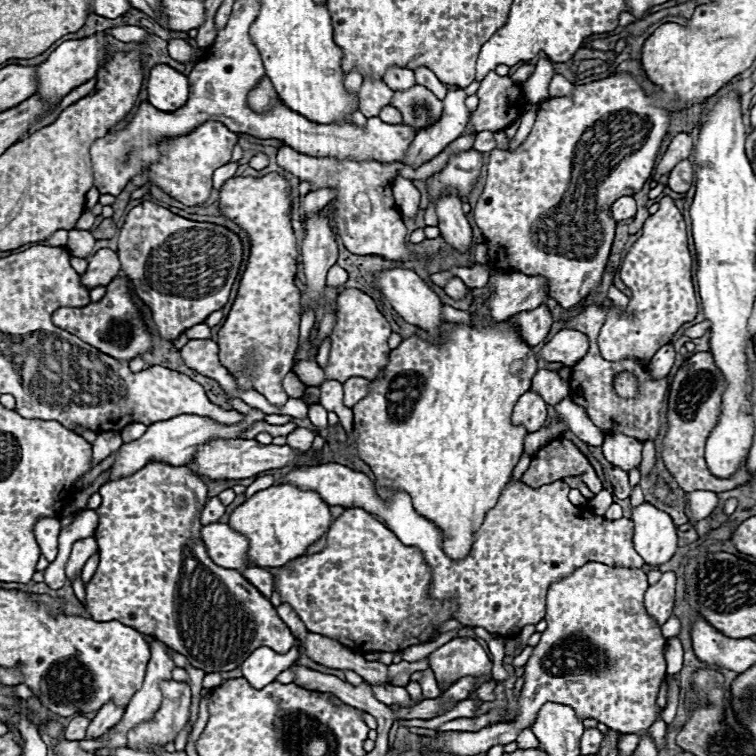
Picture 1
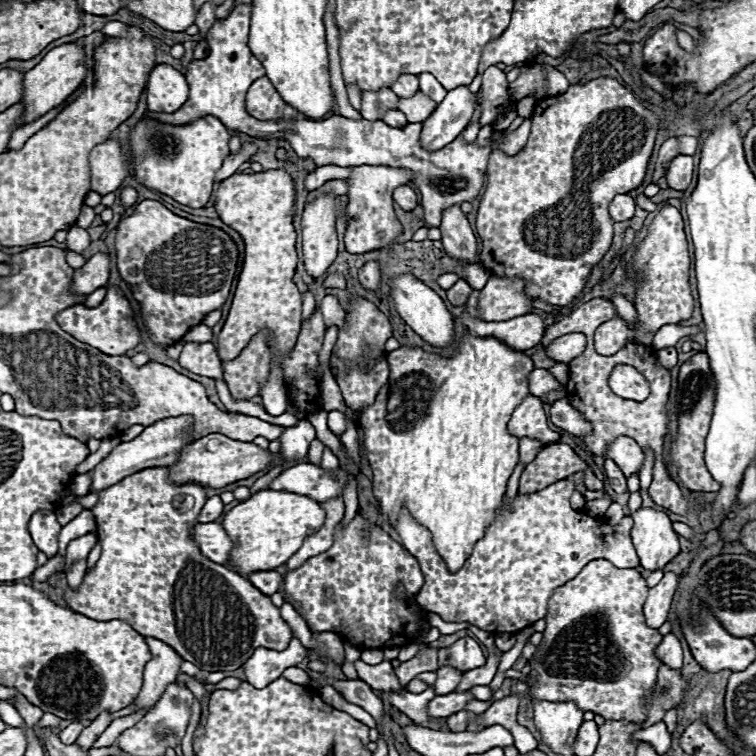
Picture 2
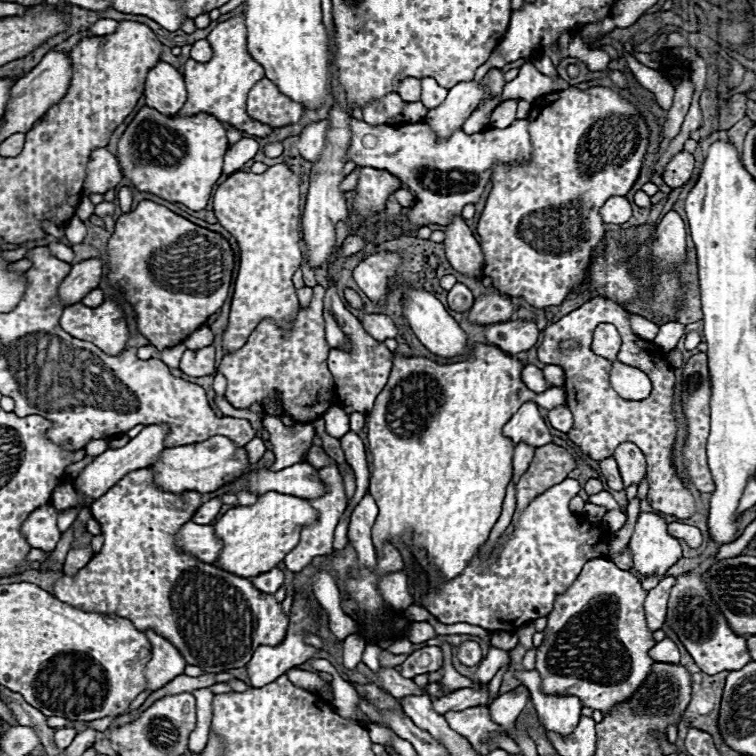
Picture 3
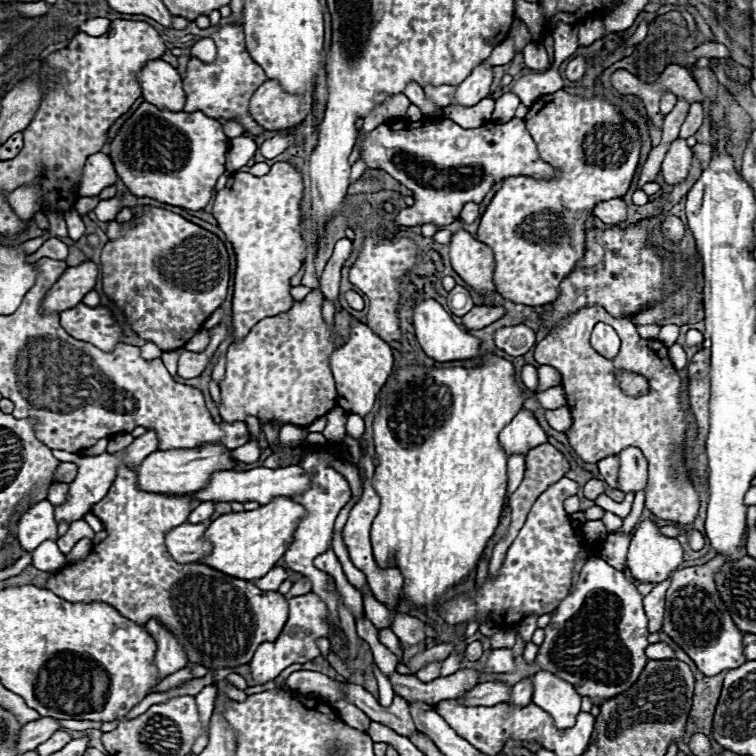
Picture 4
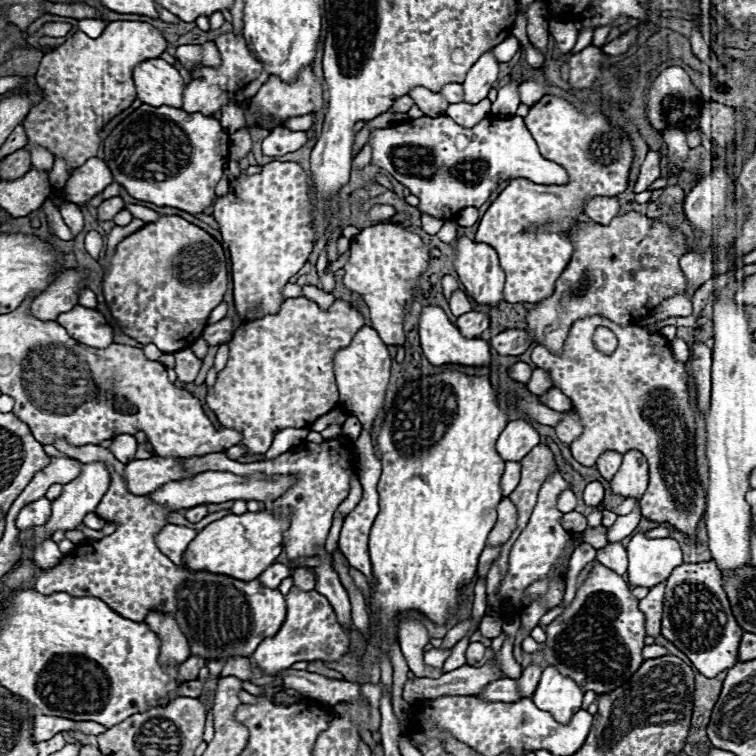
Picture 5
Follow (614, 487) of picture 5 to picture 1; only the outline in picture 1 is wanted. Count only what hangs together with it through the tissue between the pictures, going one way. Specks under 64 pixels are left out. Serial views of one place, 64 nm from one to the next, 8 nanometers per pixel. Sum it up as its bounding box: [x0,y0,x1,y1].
[602,434,642,472]

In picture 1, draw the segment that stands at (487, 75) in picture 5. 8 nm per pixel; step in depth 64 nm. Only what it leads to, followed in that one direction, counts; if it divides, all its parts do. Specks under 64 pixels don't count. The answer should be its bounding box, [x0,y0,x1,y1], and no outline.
[404,90,470,168]

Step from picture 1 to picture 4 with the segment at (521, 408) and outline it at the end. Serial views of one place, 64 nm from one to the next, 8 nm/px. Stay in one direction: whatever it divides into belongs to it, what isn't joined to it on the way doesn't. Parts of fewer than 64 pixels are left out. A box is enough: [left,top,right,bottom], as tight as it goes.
[500,410,548,456]

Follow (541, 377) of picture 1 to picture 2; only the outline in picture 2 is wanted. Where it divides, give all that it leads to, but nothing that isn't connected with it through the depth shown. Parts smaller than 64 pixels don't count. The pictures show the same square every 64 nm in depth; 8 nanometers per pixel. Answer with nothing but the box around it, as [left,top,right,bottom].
[528,368,564,396]

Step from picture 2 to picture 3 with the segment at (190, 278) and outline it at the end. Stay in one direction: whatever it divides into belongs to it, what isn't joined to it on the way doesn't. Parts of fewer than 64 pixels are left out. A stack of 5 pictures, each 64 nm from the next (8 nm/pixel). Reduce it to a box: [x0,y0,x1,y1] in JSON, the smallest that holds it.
[106,200,234,350]

